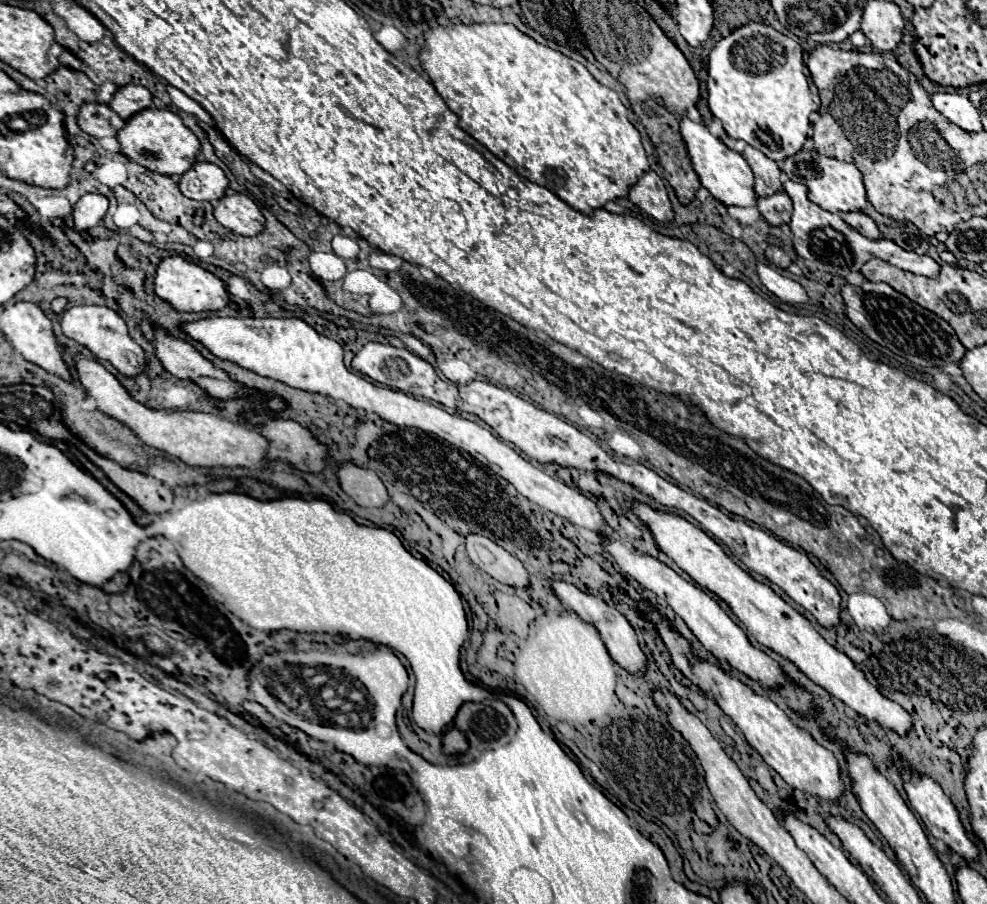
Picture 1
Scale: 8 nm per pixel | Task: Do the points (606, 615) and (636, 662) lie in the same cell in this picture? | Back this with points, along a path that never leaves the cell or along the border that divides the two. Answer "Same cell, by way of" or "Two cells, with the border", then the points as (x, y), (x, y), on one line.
Same cell, by way of (625, 637)

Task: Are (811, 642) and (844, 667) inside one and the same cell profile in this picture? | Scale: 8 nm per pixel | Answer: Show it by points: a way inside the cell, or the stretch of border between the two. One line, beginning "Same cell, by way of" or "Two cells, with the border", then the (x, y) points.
Same cell, by way of (827, 659)

